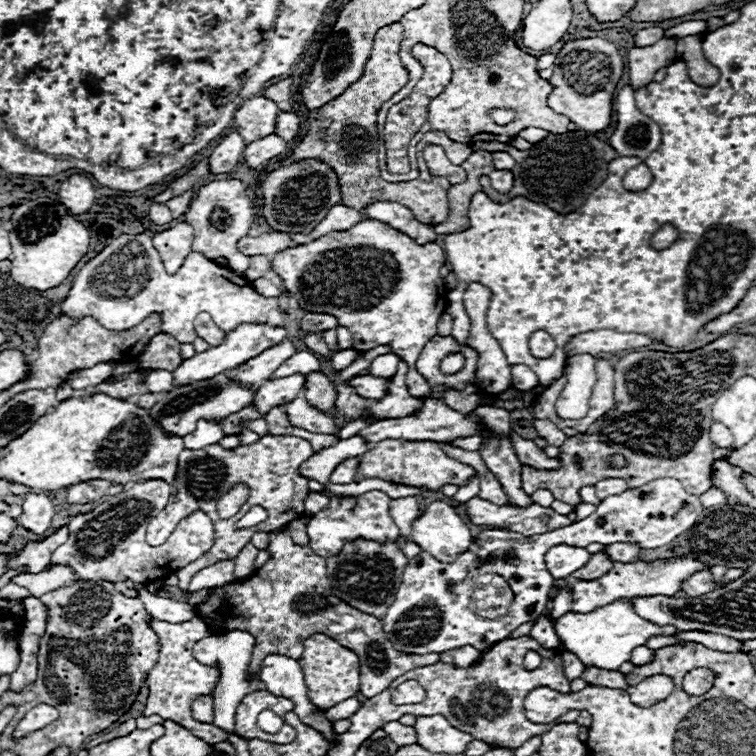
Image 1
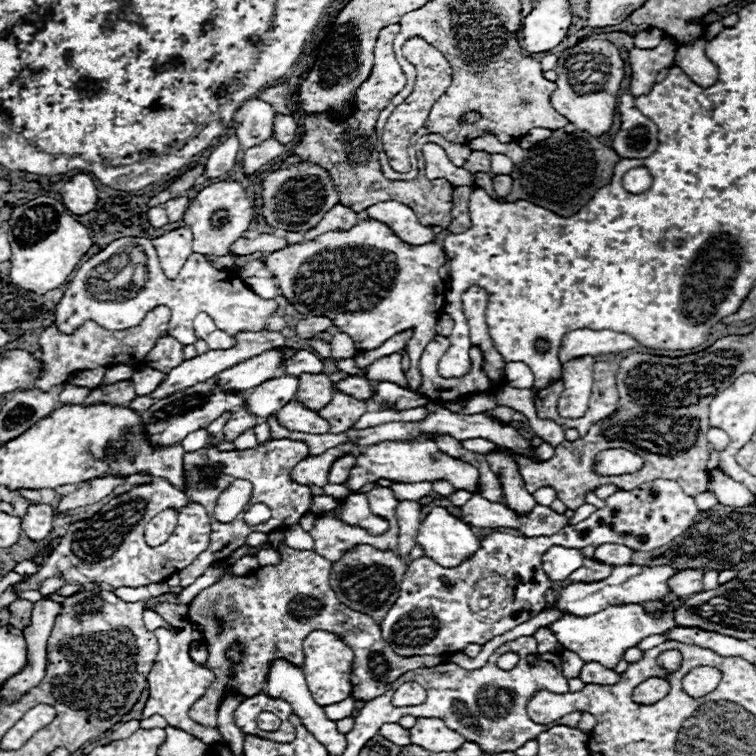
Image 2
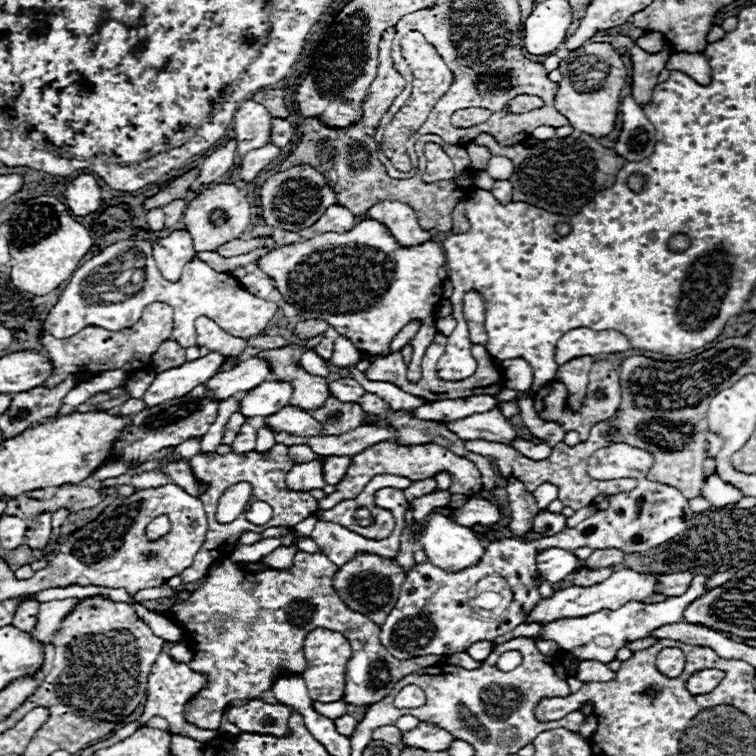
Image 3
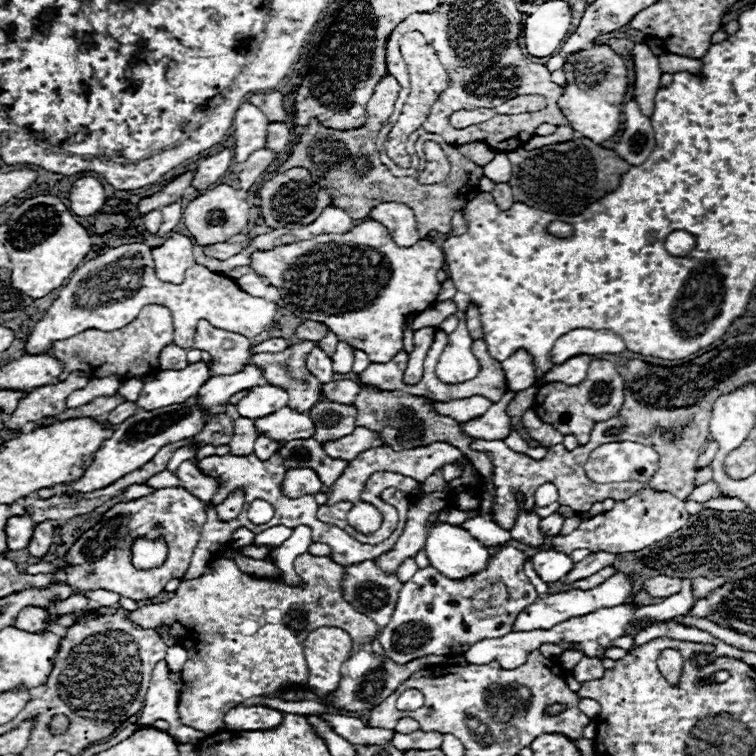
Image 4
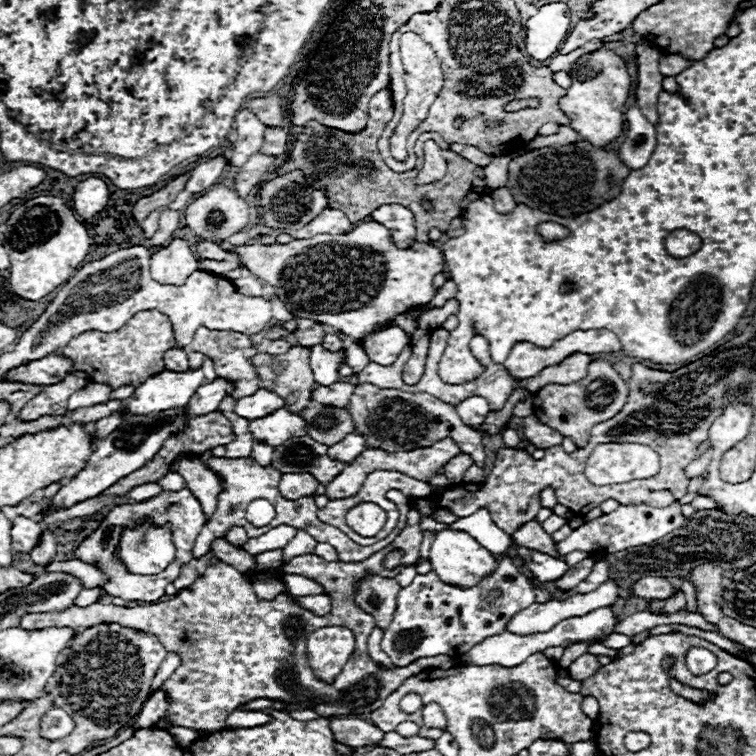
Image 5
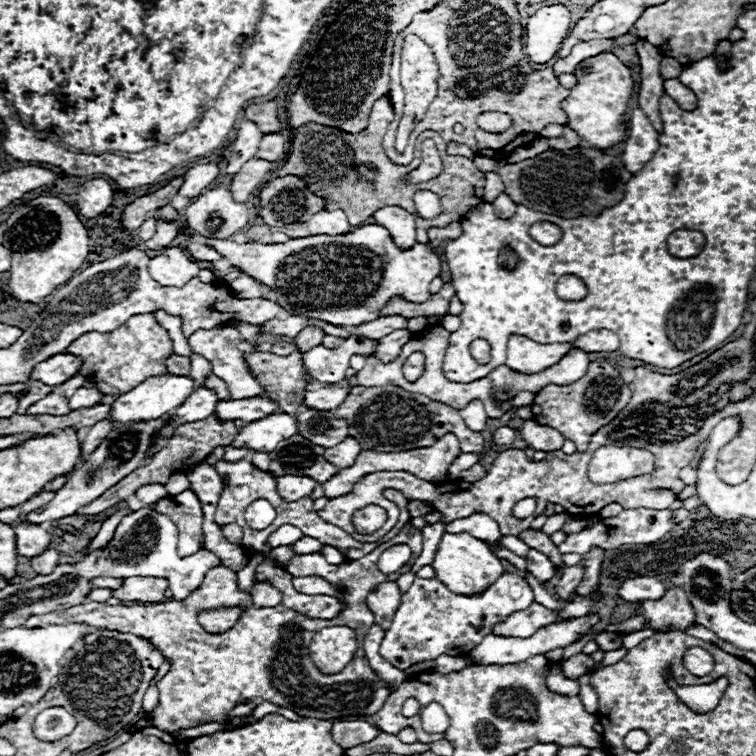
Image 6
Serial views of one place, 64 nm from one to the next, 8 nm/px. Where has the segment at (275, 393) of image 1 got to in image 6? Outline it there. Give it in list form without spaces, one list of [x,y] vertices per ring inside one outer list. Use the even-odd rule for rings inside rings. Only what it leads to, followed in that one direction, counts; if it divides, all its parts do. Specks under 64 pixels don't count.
[[[260,396],[250,400],[218,400],[214,414],[220,420],[242,420],[250,424],[254,420],[270,416],[276,410],[278,406],[268,396]]]

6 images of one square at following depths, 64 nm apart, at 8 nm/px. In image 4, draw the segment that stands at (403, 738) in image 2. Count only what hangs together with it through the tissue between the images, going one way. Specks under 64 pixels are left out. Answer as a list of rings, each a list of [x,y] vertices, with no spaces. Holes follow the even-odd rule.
[[[320,714],[320,718],[324,718],[330,728],[342,736],[344,740],[348,740],[354,746],[372,746],[372,744],[386,744],[390,742],[390,736],[394,732],[386,732],[382,728],[372,728],[366,726],[362,720],[352,718],[352,716],[342,716],[342,714]]]

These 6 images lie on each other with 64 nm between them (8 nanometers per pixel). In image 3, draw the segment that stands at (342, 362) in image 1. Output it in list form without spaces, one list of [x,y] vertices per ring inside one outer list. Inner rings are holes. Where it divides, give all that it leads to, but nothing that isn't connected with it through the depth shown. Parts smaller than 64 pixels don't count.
[[[356,365],[350,366],[348,370],[352,373],[352,378],[361,384],[367,392],[380,396],[393,410],[414,410],[426,403],[425,399],[412,396],[394,384],[369,381],[365,374],[356,368]]]

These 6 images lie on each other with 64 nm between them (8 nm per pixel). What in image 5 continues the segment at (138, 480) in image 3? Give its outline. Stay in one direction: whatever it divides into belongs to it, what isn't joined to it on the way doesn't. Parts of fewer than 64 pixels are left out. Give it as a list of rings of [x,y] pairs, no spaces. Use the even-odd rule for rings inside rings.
[[[168,472],[160,482],[158,482],[164,490],[168,490],[168,492],[178,492],[178,490],[182,490],[186,484],[184,484],[184,478],[182,476],[178,476],[178,472]]]

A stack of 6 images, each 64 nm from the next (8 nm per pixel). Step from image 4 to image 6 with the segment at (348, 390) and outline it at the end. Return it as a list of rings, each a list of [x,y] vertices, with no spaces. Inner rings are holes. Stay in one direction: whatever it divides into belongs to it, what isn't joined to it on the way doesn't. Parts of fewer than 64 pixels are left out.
[[[326,386],[326,388],[314,388],[306,390],[304,394],[304,406],[314,410],[332,410],[348,396],[348,388],[342,386]]]

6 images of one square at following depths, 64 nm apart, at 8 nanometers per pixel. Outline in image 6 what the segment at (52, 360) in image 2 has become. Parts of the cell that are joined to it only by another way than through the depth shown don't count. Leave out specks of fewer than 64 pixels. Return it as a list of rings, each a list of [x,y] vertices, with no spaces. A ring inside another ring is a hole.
[[[148,312],[132,316],[114,332],[88,332],[86,336],[74,340],[66,352],[80,356],[84,360],[82,374],[90,378],[102,394],[112,396],[138,386],[146,378],[168,374],[166,360],[172,354],[172,342],[166,336],[166,330],[154,320],[152,312]]]

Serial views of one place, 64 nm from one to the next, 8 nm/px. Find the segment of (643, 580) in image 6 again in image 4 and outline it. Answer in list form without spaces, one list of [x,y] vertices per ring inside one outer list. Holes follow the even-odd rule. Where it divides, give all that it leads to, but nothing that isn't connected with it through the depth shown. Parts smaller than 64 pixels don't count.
[[[654,576],[654,578],[648,578],[644,584],[642,584],[642,590],[654,598],[666,598],[666,596],[672,596],[674,592],[678,592],[682,586],[682,580],[680,578],[670,578],[670,576]]]

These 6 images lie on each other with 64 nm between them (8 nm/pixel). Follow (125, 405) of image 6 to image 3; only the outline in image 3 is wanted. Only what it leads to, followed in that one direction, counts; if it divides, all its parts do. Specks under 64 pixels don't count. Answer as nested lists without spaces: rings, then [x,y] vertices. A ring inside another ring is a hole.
[[[210,352],[208,356],[186,362],[180,368],[164,370],[164,372],[156,374],[154,382],[144,392],[142,400],[146,402],[148,408],[152,408],[152,406],[164,404],[168,400],[182,398],[188,392],[192,392],[196,386],[210,380],[216,374],[216,370],[220,368],[220,364],[222,364],[222,356]]]

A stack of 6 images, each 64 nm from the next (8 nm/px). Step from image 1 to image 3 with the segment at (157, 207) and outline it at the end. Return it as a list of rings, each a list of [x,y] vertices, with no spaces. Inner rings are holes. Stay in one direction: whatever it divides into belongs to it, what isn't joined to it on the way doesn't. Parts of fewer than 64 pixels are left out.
[[[154,208],[154,210],[150,210],[148,214],[146,214],[146,222],[148,222],[148,228],[150,230],[162,230],[164,228],[164,212],[162,212],[162,208]]]

